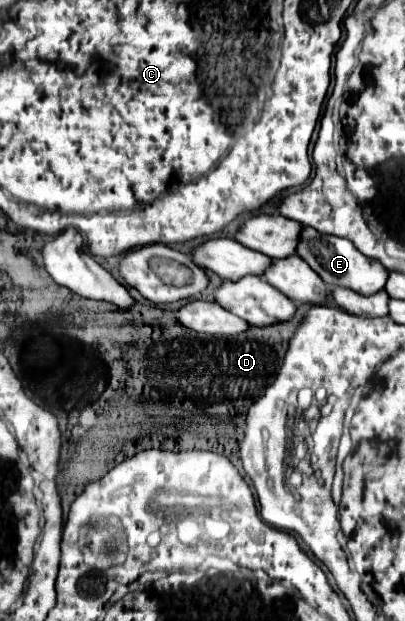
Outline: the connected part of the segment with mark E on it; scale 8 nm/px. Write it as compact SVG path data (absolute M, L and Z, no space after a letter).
M301 226L297 256L303 258L323 278L327 286L347 286L361 294L375 294L377 290L383 290L387 282L387 268L383 268L377 260L359 254L359 250L355 250L355 246L349 240L339 236L319 234L311 226Z

